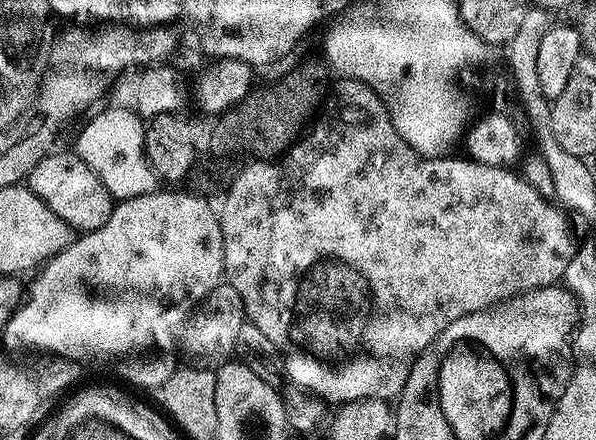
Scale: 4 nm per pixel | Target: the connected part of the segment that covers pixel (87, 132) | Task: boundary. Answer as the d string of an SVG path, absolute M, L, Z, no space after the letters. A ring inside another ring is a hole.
M125 105L112 106L116 107L110 107L99 115L89 116L91 119L83 125L82 132L78 135L76 154L91 167L96 177L100 177L115 200L147 195L149 191L155 190L156 176L147 166L143 120Z

